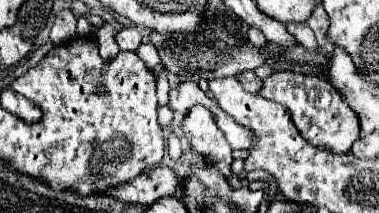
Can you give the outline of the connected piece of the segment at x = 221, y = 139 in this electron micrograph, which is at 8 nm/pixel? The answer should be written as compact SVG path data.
M193 106L183 118L183 130L187 134L193 152L213 162L213 166L225 176L231 176L231 146L223 132L217 128L213 114L205 106Z

